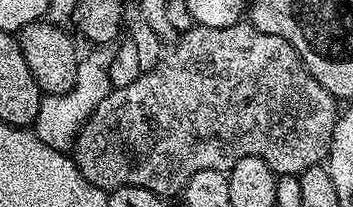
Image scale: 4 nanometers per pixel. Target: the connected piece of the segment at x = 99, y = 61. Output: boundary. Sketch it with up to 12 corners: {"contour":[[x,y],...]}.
{"contour":[[111,39],[80,59],[75,86],[45,95],[34,121],[40,141],[69,151],[111,92],[121,43]]}

